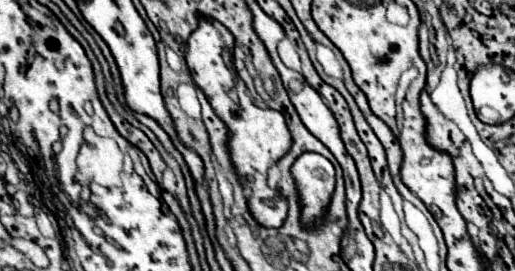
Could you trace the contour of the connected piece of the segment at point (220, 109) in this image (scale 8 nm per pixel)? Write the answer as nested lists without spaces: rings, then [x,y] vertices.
[[[204,18],[200,26],[190,34],[186,42],[186,64],[190,68],[194,84],[206,94],[214,112],[228,128],[228,152],[238,172],[240,184],[248,188],[248,208],[254,220],[266,228],[280,228],[288,214],[286,198],[280,198],[278,190],[268,186],[268,170],[288,152],[290,132],[284,116],[268,106],[256,106],[248,96],[244,82],[238,82],[222,60],[222,48],[228,42],[226,30],[218,30],[214,20]]]

